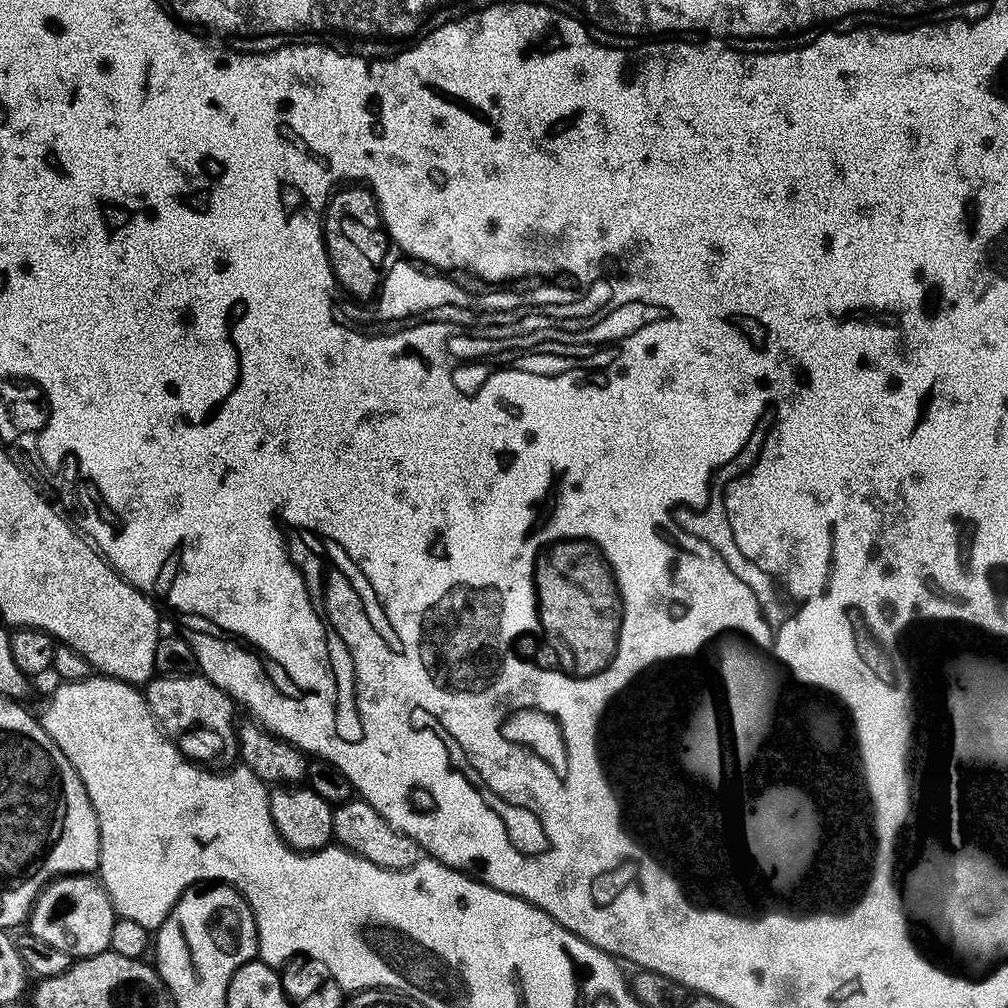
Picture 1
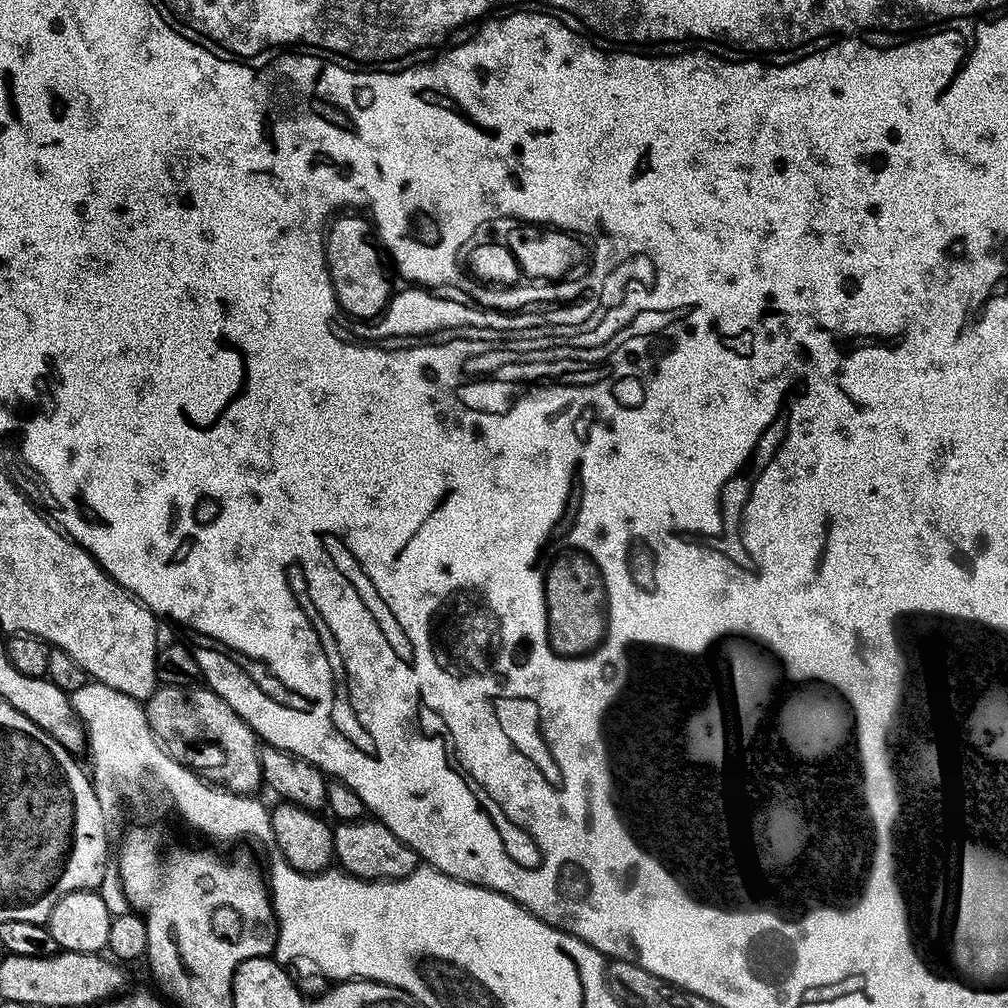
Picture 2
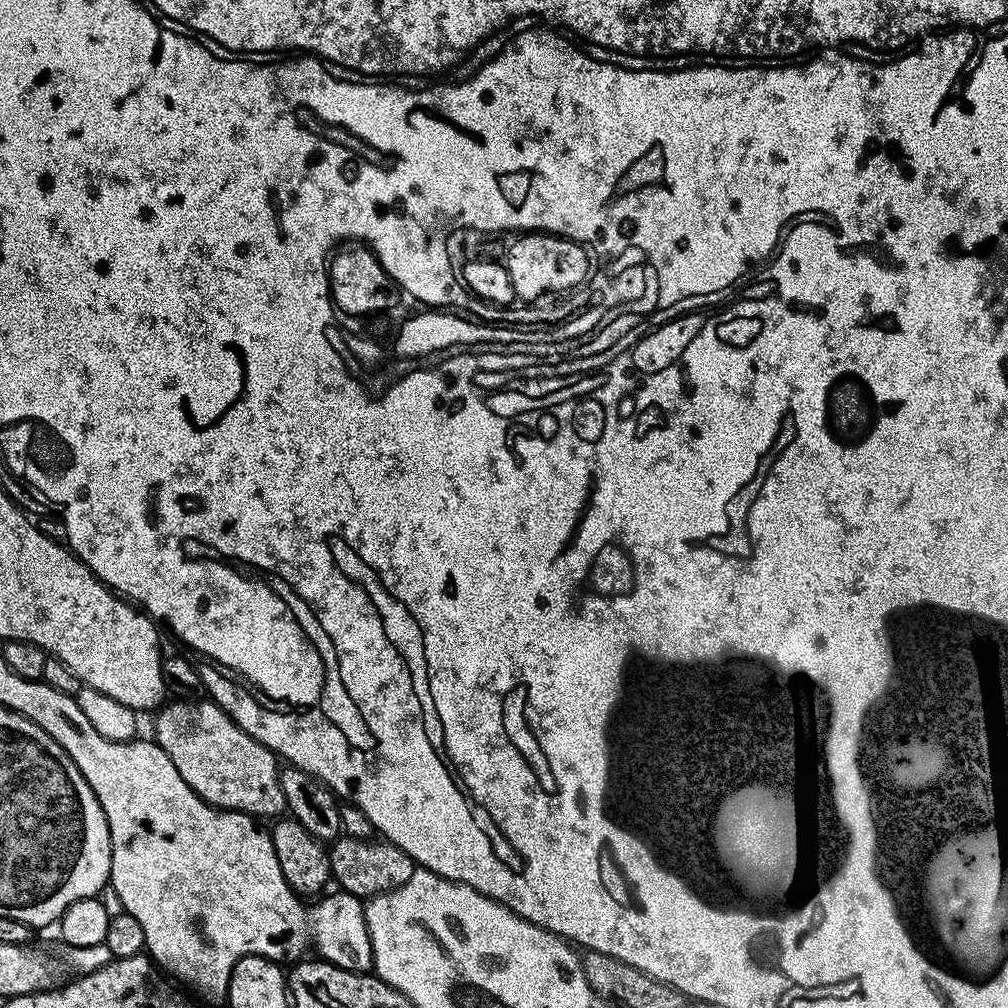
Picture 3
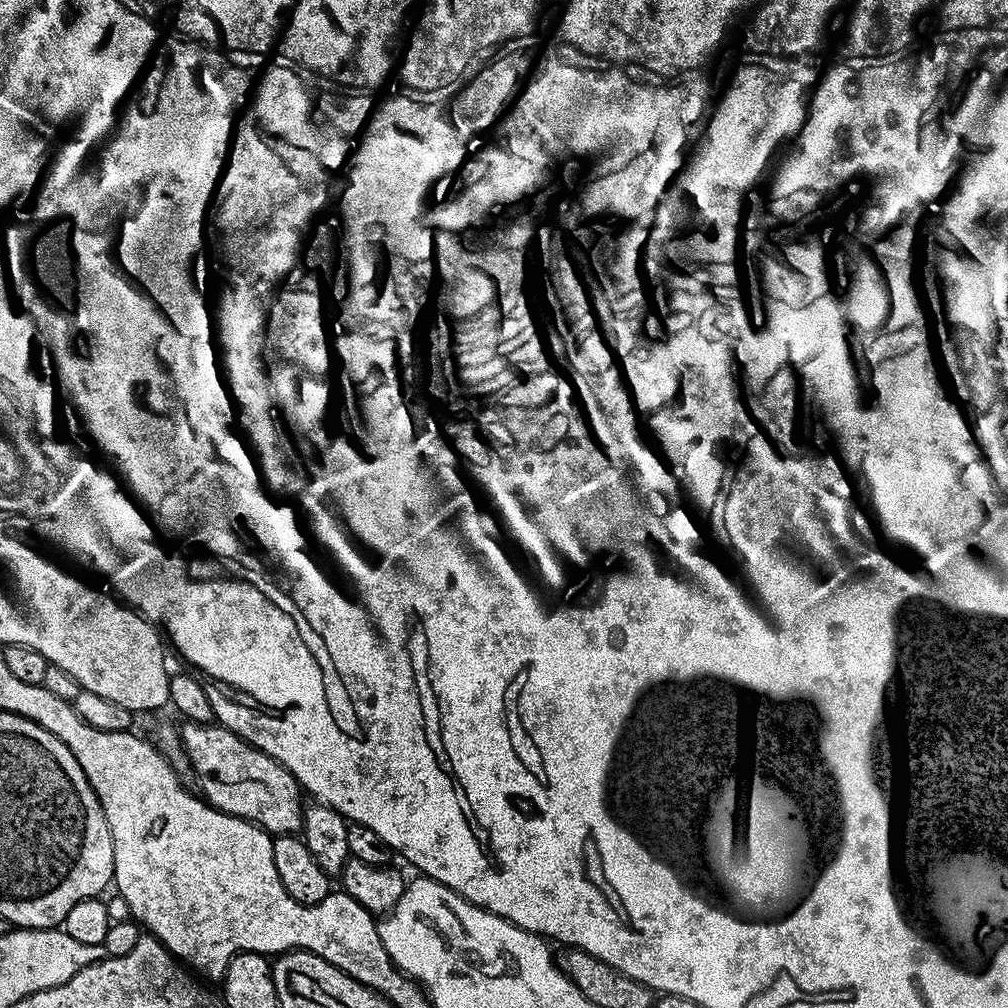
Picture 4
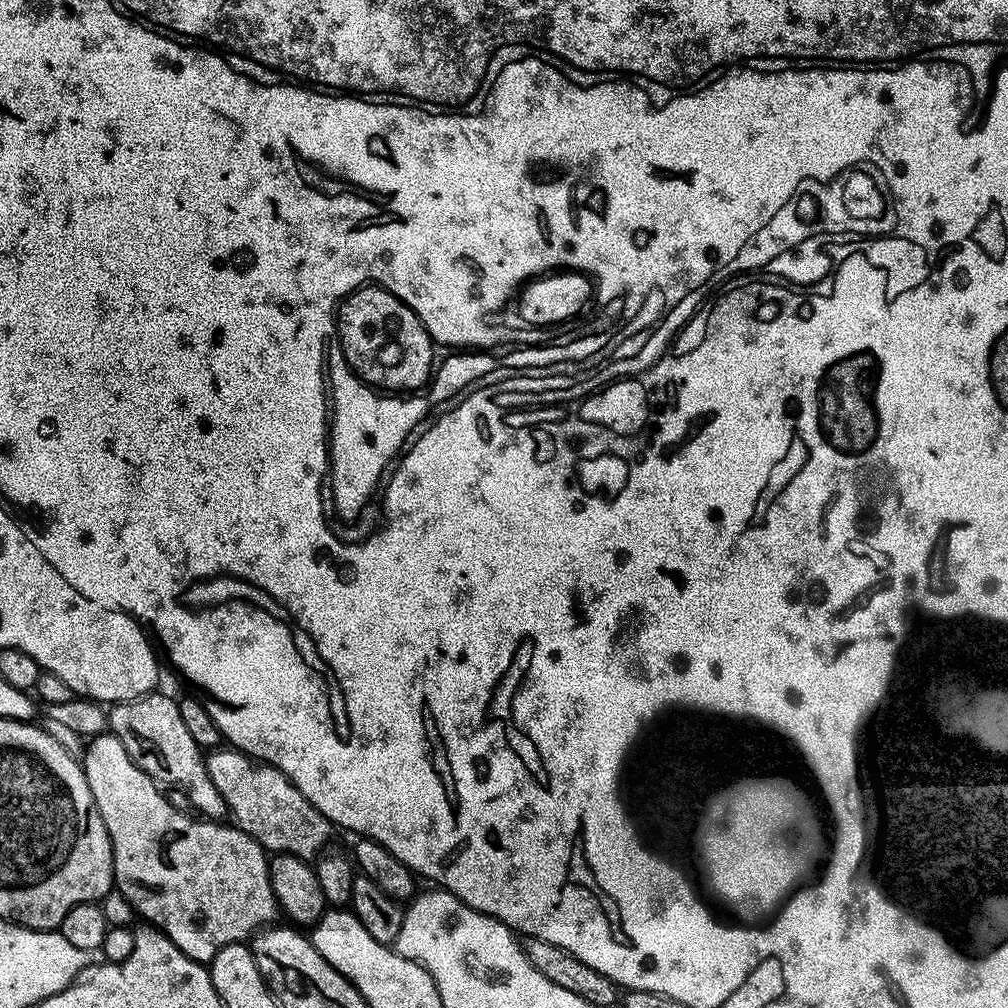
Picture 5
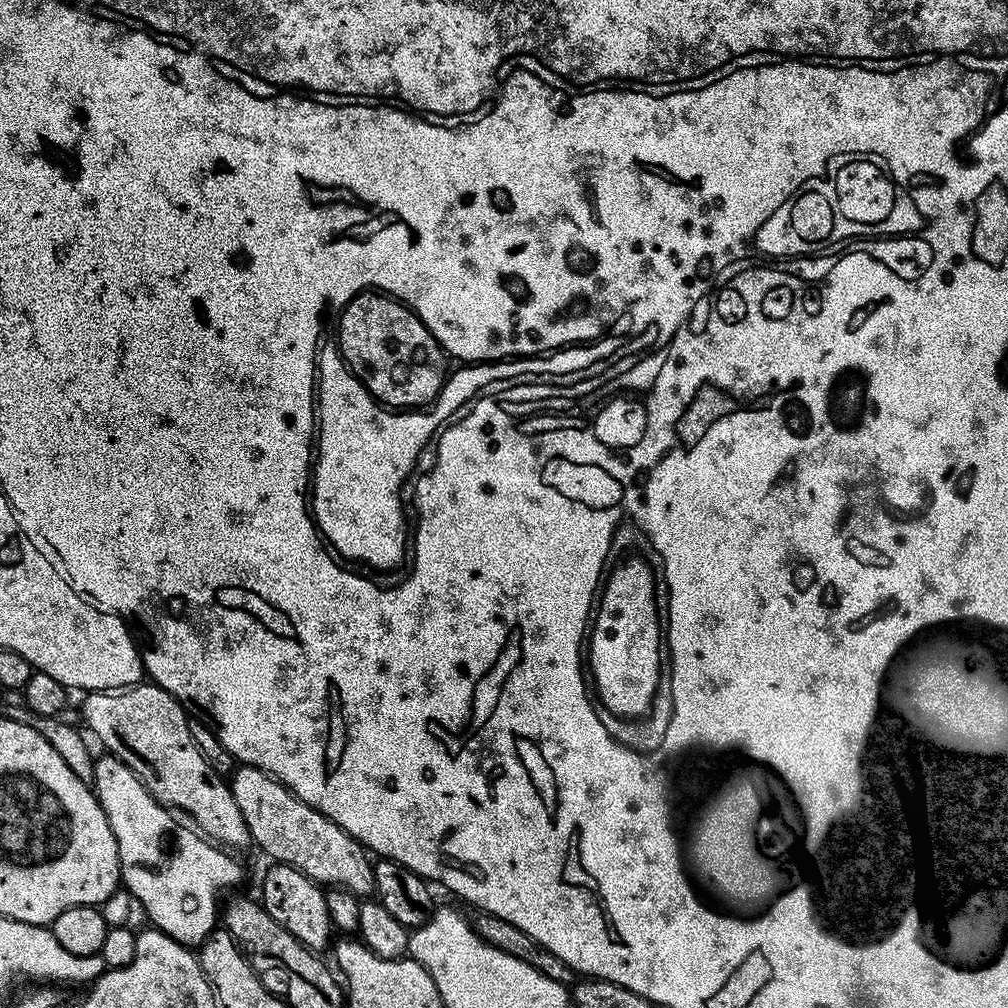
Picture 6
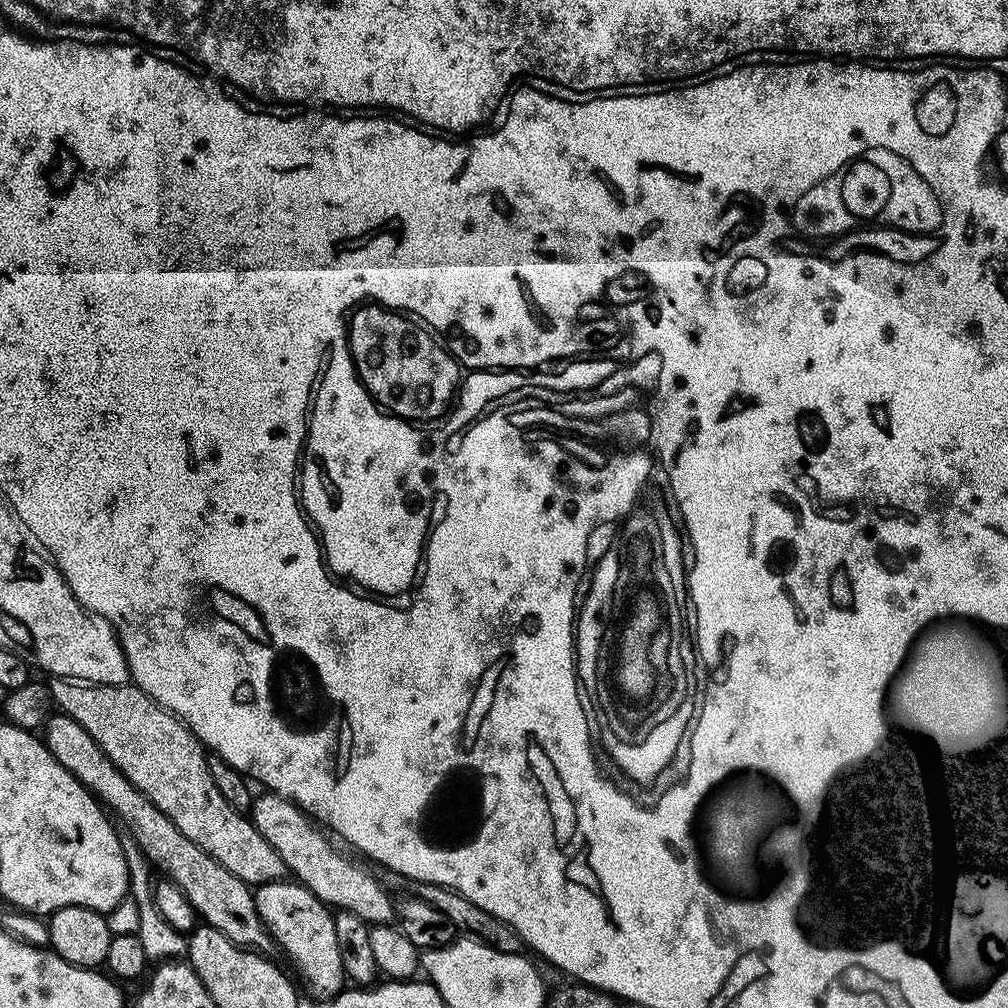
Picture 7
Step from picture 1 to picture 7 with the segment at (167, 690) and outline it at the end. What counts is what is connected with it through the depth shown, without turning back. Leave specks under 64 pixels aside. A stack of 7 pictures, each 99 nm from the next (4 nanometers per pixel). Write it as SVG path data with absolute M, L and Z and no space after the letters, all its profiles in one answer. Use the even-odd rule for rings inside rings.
M269 791L263 795L253 799L250 809L252 825L258 834L262 834L262 838L266 838L266 842L270 842L270 846L274 846L274 850L278 850L278 858L282 858L285 869L299 883L305 884L329 908L358 914L358 918L365 920L369 926L392 924L395 921L393 897L388 897L387 890L362 865L343 856L323 836L325 833L291 800L285 800L283 796Z

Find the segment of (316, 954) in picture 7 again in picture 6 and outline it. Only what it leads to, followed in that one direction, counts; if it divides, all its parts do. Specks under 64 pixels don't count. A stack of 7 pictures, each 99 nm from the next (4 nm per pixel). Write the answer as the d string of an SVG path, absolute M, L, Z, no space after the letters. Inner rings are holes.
M289 864L271 865L272 869L264 876L264 885L260 888L259 899L262 901L264 908L294 938L298 938L306 947L313 950L324 948L334 936L332 919L326 910L326 898L324 897L325 889L316 884L307 876L298 870L294 870ZM332 936L332 937L331 937Z

